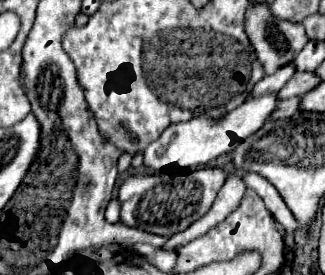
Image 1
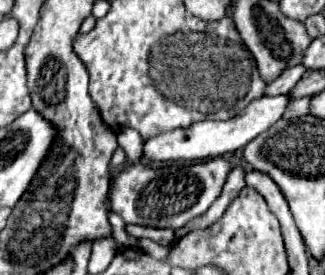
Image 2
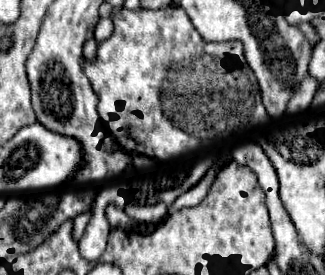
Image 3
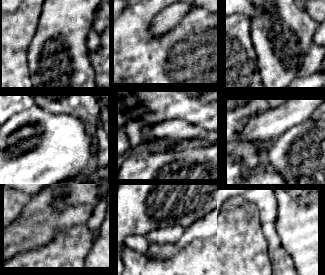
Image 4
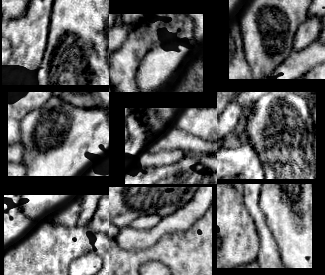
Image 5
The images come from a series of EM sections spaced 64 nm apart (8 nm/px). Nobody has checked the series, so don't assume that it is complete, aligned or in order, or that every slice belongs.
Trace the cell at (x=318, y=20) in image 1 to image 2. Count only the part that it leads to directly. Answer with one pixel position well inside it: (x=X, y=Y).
(x=317, y=26)

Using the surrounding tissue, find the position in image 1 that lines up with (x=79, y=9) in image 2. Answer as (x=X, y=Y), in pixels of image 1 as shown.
(x=74, y=8)

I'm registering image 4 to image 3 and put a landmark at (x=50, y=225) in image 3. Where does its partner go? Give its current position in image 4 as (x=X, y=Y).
(x=59, y=234)

